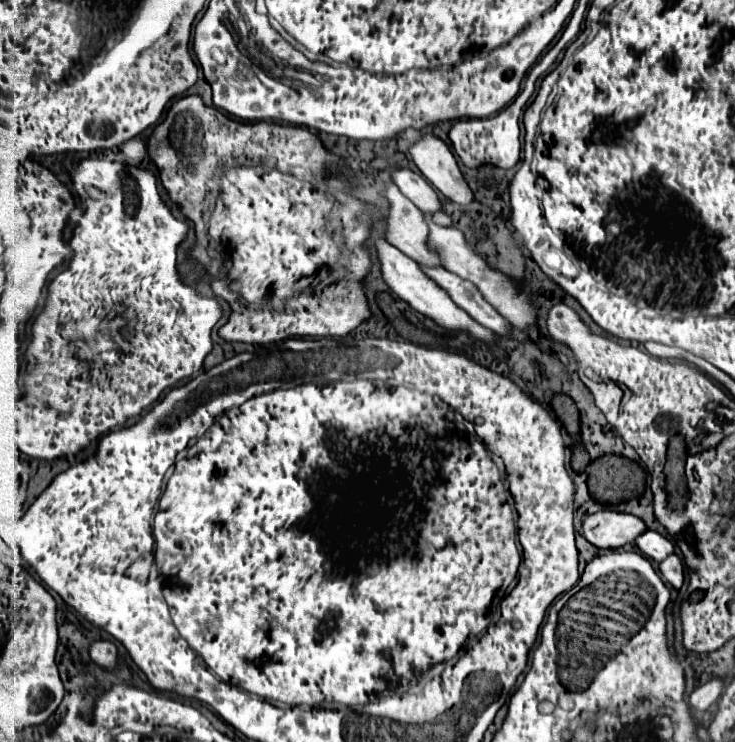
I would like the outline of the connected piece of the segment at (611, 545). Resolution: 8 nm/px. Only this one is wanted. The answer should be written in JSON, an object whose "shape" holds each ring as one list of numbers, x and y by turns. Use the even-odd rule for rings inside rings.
{"shape":[[609,509,593,513,583,521,583,537,601,549,619,549,633,543,633,539,645,529,647,527,639,517]]}

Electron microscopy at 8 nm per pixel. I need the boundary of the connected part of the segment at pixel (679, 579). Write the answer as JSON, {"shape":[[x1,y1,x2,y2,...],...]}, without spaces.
{"shape":[[669,555,659,563,659,571,667,583,671,583,675,589,683,585,683,563,677,555]]}

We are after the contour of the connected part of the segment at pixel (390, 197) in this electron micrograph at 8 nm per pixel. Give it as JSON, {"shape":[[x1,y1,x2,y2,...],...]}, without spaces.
{"shape":[[391,181,385,185,383,195,389,201,385,239,421,265,441,265,429,255,429,251,425,251,425,235,429,229,425,227,423,213]]}

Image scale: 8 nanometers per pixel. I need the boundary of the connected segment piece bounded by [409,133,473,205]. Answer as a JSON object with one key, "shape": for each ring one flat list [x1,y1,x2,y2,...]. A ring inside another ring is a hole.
{"shape":[[423,133,419,141,409,145,409,155,423,177,457,205,469,205,473,193,465,183,457,159,451,149,433,133]]}

